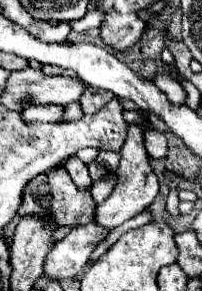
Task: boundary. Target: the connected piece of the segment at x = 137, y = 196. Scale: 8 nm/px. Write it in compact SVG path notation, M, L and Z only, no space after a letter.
M129 124L129 132L127 132L127 138L125 138L125 144L121 148L121 164L117 168L117 174L119 174L119 184L117 188L111 192L111 196L97 206L95 210L95 222L103 228L107 228L109 232L117 226L121 226L123 222L127 222L129 218L137 216L141 210L145 210L153 200L155 196L159 194L159 180L157 176L153 174L151 166L149 166L149 158L147 158L147 150L143 146L143 130L145 128L151 128L151 124Z

